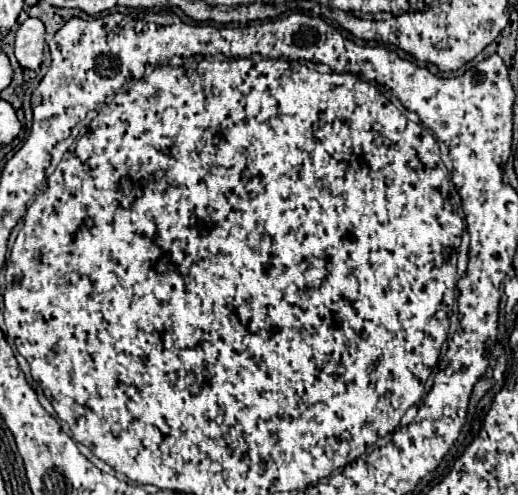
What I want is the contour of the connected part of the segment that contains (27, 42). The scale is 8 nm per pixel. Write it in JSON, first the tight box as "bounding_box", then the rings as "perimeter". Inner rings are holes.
{"bounding_box":[16,18,44,70],"perimeter":[[[28,18],[16,32],[16,60],[22,68],[38,70],[44,60],[44,24],[38,18]]]}

